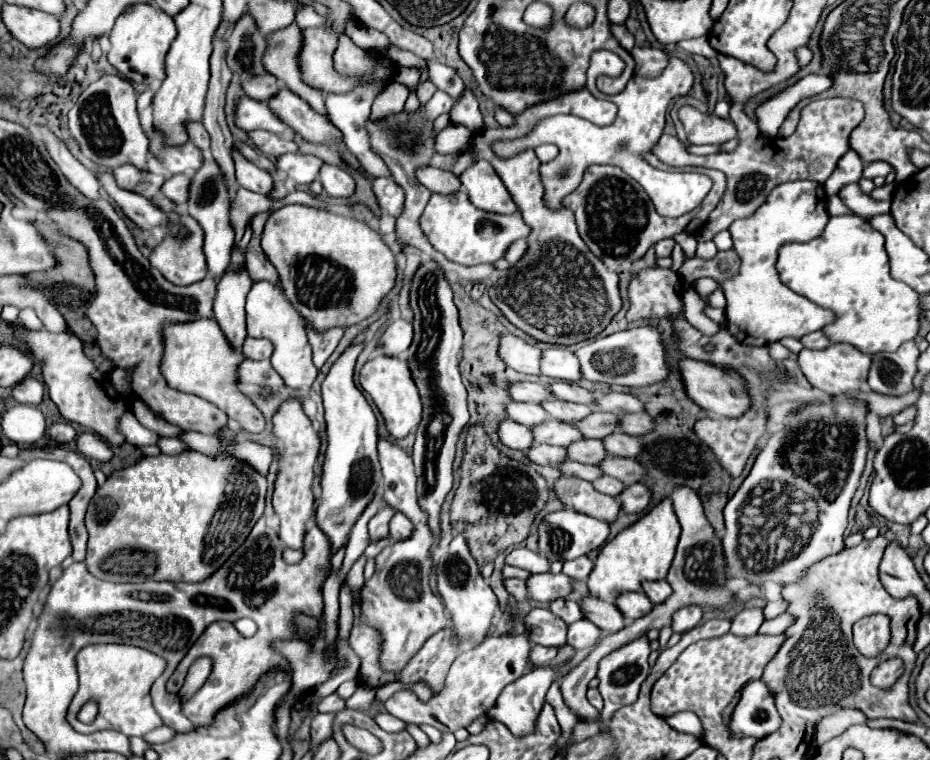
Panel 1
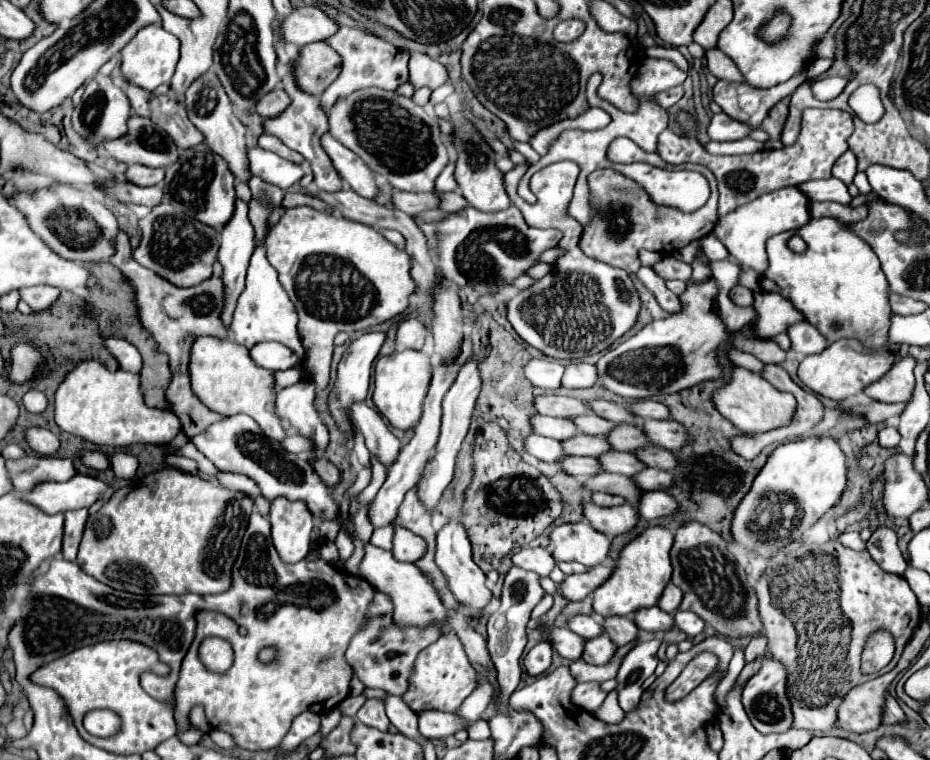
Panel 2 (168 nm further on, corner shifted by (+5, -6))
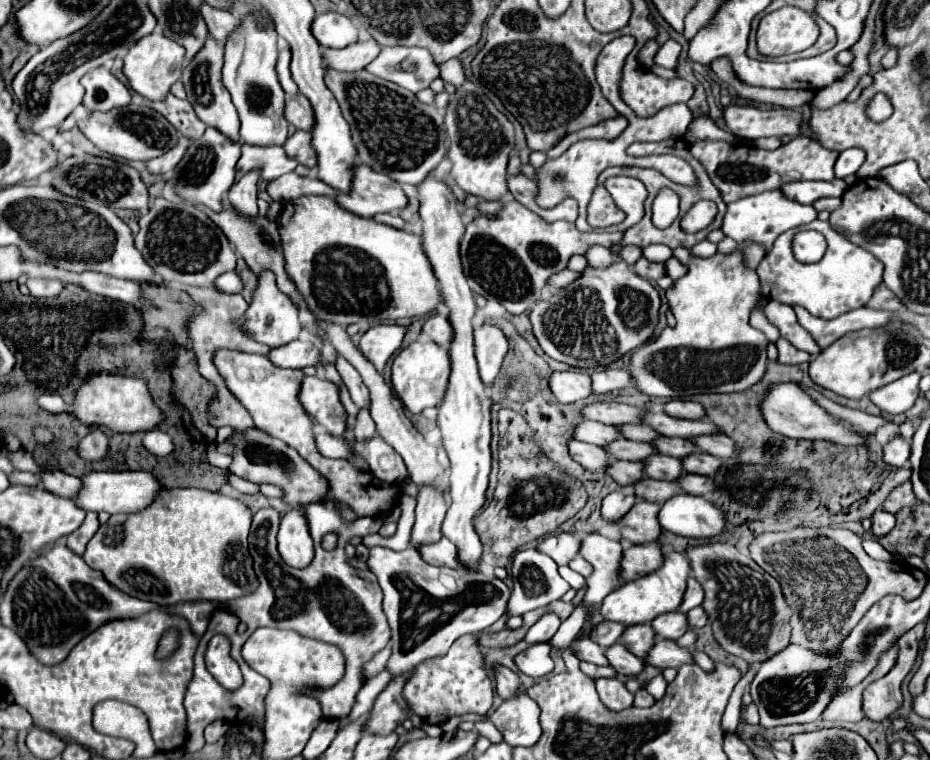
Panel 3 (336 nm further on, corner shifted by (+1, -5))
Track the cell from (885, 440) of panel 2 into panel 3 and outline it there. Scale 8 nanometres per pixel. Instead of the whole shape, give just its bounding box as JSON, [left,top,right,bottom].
[883,434,911,466]

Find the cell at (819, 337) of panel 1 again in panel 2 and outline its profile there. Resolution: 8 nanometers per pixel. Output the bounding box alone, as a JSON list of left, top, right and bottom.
[787,321,827,357]

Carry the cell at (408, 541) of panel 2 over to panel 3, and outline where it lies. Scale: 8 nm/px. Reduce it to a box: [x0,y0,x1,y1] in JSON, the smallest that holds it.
[417,538,461,568]

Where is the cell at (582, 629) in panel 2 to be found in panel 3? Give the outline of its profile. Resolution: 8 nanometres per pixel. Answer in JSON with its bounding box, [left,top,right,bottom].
[589,620,625,648]

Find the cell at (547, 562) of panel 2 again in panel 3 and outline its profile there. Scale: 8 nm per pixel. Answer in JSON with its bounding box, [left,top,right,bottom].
[537,534,579,566]

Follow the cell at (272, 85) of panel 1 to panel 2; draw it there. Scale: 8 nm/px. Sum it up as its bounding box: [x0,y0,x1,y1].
[257,89,291,119]

